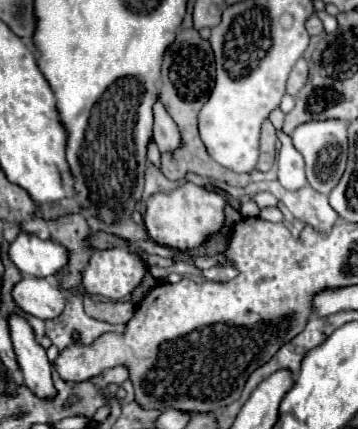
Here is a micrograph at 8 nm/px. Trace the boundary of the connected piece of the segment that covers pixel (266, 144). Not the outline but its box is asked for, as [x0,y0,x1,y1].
[257,120,277,172]

